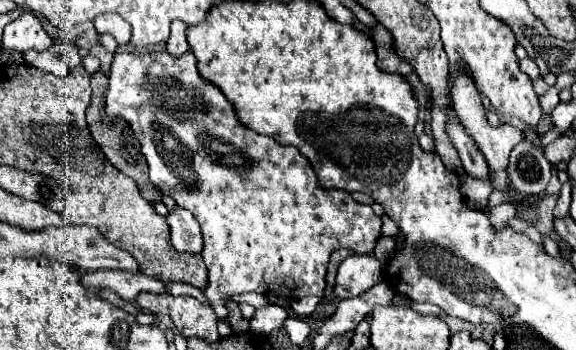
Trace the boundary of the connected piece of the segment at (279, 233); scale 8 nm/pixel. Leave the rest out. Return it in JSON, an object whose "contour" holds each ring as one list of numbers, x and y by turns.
{"contour":[[156,51,156,53,146,53,146,55,116,53,114,61,112,61,110,85,108,85,108,93,106,93,106,111,108,111,110,117,122,117,122,119,126,119,130,123,134,135,138,137,138,141,142,145,142,153,146,157,146,163,150,167,150,181,164,195,170,195,176,201,176,205,188,209,196,217,196,221,200,223,202,237,204,237,202,259,204,259,204,263,208,267,208,281,210,281,204,295,206,295,210,307,214,309,214,313,220,319,228,317,228,309,226,309,228,297,250,293,250,291,262,293,262,295,274,293,274,295,290,297,290,299,298,299,298,297,304,297,304,295,320,297,324,293,324,287,326,287,326,267,328,267,332,251,352,249,354,253,372,253,378,239,380,239,382,219,372,211,370,205,356,203,350,193,344,193,344,189,320,189,320,181,316,181,316,173,314,173,310,161,298,149,294,149,292,145,280,145,272,137,258,135,256,131,244,127,236,119,236,109,234,109,234,105,230,101,226,101,224,93,216,85,212,85,206,77,200,75,198,61,190,51,184,53,178,59,174,59,166,51]]}

